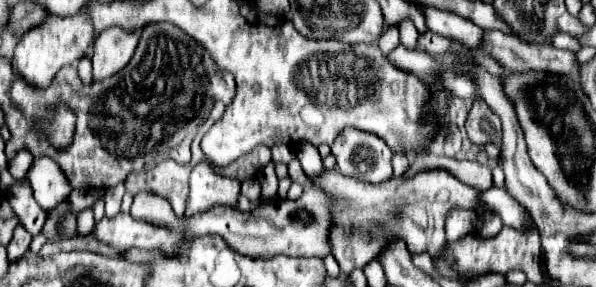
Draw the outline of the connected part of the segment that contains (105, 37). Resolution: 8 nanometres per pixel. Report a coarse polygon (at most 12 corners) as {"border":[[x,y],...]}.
{"border":[[108,28],[94,42],[94,80],[122,70],[140,34]]}

